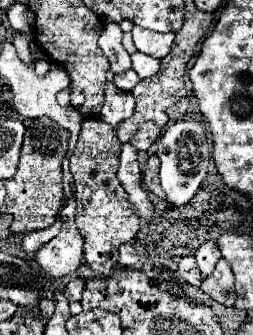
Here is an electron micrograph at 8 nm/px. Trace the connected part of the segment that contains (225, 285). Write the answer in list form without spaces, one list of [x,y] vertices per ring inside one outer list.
[[[221,259],[215,267],[215,271],[203,279],[201,289],[217,303],[225,305],[225,307],[233,307],[235,305],[235,279],[233,279],[233,271],[229,267],[229,263],[225,259]]]

